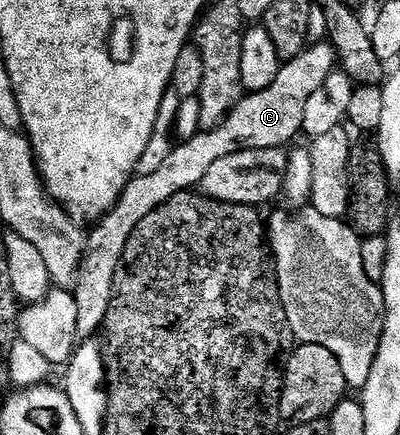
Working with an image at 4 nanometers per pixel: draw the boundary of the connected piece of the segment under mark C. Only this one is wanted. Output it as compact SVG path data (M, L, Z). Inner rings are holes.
M329 42L310 44L296 59L286 60L280 66L277 81L273 81L269 89L244 94L235 110L222 123L206 133L198 133L191 140L180 142L155 172L136 174L132 178L111 212L98 220L87 235L83 264L79 267L79 278L73 288L77 305L77 333L81 337L94 336L91 334L94 331L96 334L103 326L105 313L109 313L109 301L113 297L113 281L133 229L137 229L137 225L141 225L153 209L177 193L198 188L205 172L221 157L229 157L229 153L245 149L286 148L287 143L294 144L295 134L298 136L303 130L305 104L313 93L317 93L317 89L321 89L321 85L325 85L325 77L332 75L336 69L335 50Z

